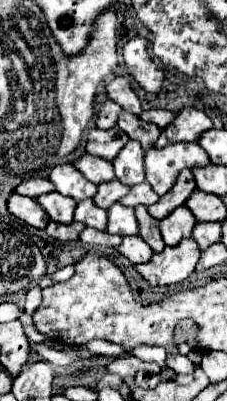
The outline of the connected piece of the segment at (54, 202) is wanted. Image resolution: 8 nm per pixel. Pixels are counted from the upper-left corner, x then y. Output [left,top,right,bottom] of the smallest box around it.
[38,191,76,225]

